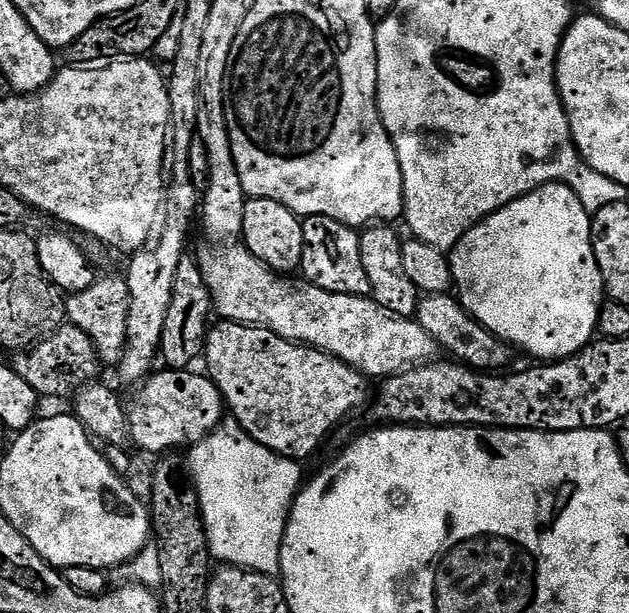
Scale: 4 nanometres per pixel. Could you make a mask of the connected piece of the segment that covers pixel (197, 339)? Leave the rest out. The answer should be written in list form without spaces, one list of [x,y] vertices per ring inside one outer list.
[[[183,255],[174,275],[174,282],[170,291],[170,304],[166,314],[165,326],[160,340],[160,356],[166,360],[165,364],[173,371],[185,371],[202,352],[206,338],[206,324],[208,312],[211,313],[211,291],[204,279],[204,272],[190,255]]]

